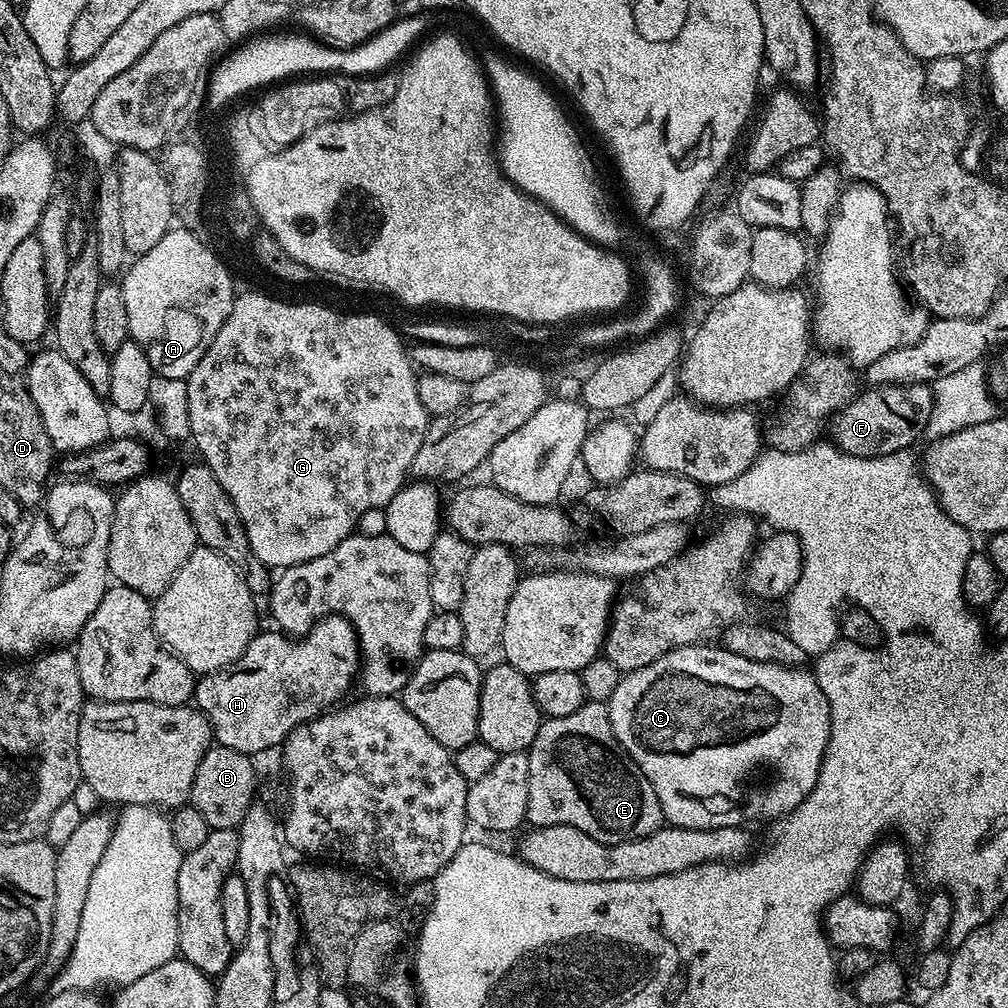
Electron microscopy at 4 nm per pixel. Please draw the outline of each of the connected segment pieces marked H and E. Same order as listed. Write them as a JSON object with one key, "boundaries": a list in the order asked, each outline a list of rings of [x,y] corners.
{"boundaries":[[[[324,616],[305,636],[299,638],[279,630],[271,631],[257,631],[250,646],[240,652],[235,664],[201,675],[194,693],[195,707],[212,723],[215,743],[221,748],[238,750],[251,757],[260,750],[280,748],[284,739],[298,726],[323,716],[333,706],[339,705],[352,684],[354,688],[362,667],[360,639],[345,616]]],[[[588,700],[566,718],[547,717],[527,753],[530,794],[526,810],[532,828],[574,826],[598,842],[617,844],[654,834],[665,823],[654,786],[626,754],[610,726],[607,704]]]]}

